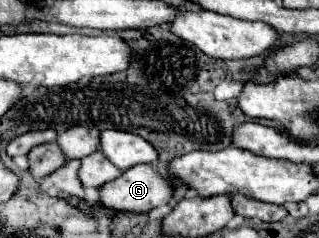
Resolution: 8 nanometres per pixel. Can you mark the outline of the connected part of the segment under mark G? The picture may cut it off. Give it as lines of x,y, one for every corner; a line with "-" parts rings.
137,164
123,172
117,180
99,188
99,202
105,208
121,212
149,212
163,206
171,198
169,180
161,178
149,164

